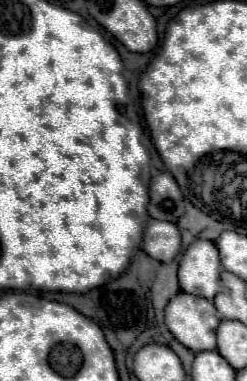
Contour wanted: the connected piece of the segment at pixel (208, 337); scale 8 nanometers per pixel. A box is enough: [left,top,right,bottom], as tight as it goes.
[165,292,221,350]

